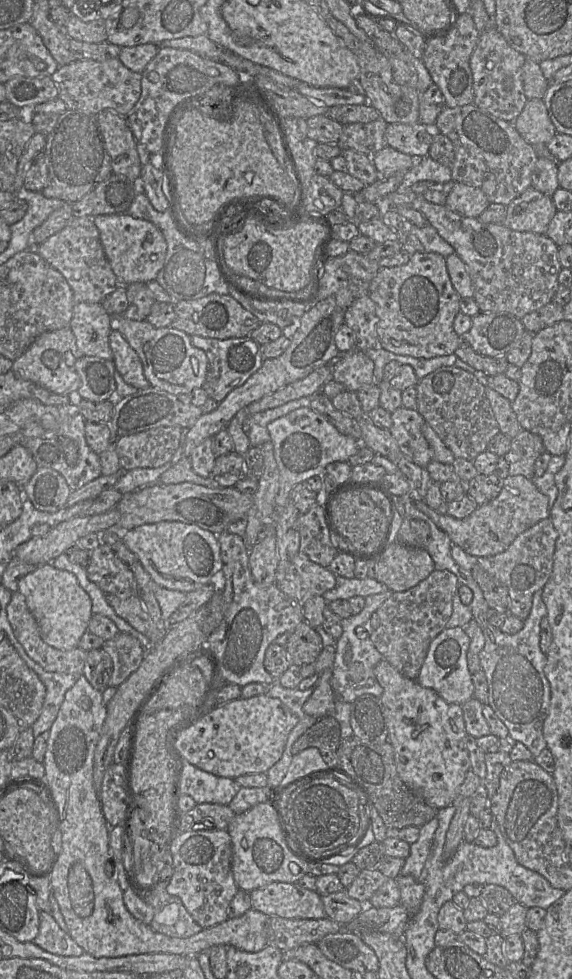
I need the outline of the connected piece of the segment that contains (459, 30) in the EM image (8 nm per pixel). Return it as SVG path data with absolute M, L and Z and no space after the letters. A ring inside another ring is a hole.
M470 12L460 14L454 28L445 36L427 39L421 60L428 70L433 83L444 97L446 107L459 107L474 103L473 77L469 61L480 32L476 29Z

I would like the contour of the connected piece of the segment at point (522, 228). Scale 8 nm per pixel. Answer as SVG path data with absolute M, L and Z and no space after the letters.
M531 186L507 205L504 225L514 231L545 235L556 211L552 198Z

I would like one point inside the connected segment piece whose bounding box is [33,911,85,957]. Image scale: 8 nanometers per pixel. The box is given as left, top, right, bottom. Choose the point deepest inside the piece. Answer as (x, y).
(51, 938)

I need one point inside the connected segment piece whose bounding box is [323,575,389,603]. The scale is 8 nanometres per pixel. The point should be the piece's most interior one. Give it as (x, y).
(345, 588)

